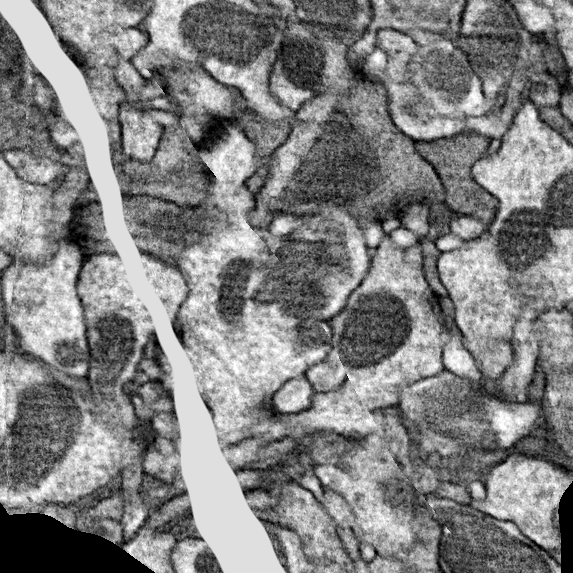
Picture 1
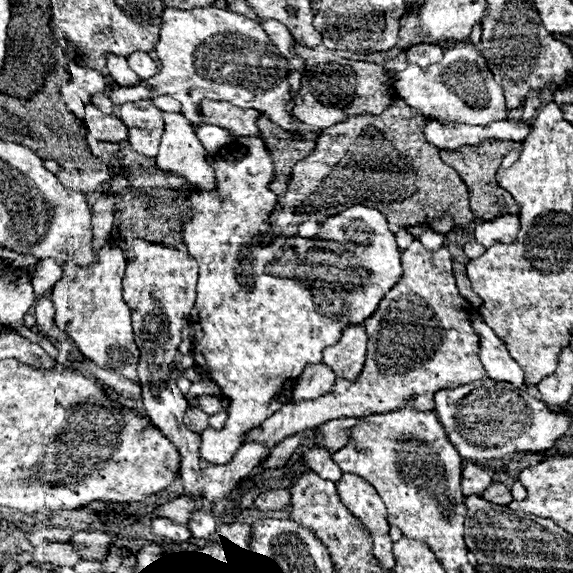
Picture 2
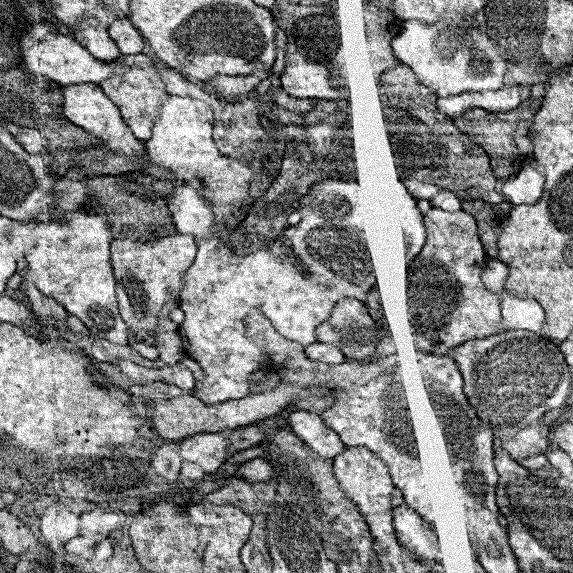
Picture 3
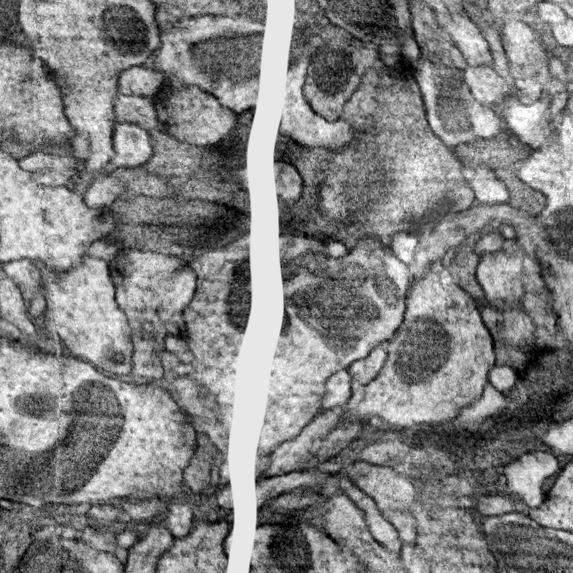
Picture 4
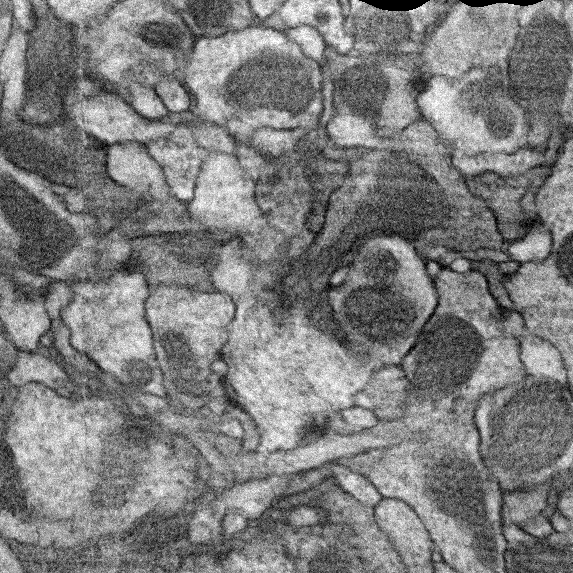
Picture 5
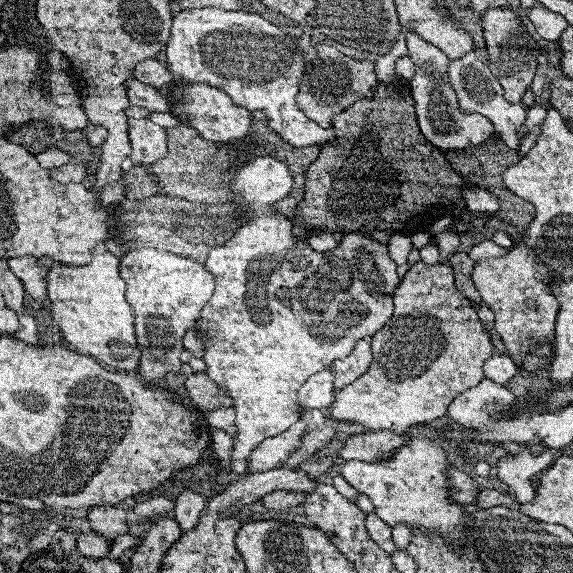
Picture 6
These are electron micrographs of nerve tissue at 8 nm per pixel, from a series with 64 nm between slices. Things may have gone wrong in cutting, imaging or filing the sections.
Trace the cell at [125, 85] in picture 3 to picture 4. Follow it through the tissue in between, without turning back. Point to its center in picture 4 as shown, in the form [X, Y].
[132, 150]

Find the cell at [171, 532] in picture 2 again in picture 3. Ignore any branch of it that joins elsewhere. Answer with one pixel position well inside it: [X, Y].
[166, 465]

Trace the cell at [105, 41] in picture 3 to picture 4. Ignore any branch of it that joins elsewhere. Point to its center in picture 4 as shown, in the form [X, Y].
[139, 112]

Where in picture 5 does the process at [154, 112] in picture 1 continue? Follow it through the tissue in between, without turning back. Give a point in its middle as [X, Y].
[224, 198]

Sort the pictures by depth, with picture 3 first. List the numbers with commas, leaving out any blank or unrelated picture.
3, 5, 2, 1, 6, 4

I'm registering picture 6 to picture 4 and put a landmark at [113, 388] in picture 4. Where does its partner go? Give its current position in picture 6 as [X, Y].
[118, 383]

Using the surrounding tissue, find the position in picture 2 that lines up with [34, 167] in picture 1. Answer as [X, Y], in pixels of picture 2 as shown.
[78, 176]

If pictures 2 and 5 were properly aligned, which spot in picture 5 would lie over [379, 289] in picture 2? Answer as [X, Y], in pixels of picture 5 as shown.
[413, 326]

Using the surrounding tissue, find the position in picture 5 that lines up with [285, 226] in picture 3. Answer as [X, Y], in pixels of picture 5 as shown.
[326, 288]

